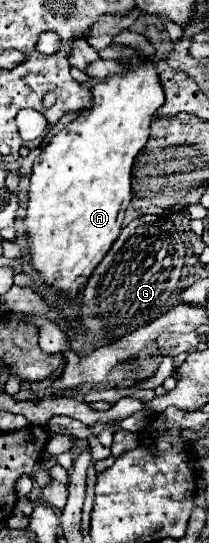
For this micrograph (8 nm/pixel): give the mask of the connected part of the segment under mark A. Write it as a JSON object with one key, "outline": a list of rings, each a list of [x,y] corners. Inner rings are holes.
{"outline":[[[140,55],[124,57],[120,61],[132,61],[134,69],[124,75],[112,75],[104,83],[92,85],[92,111],[80,113],[76,121],[58,131],[36,157],[32,167],[28,207],[26,217],[22,219],[26,225],[30,265],[46,285],[64,293],[68,299],[74,299],[86,287],[92,271],[98,267],[98,263],[104,259],[104,255],[120,235],[124,211],[132,199],[130,179],[134,157],[146,145],[152,115],[164,103],[164,91],[154,63],[148,65],[146,61],[140,61]]]}

